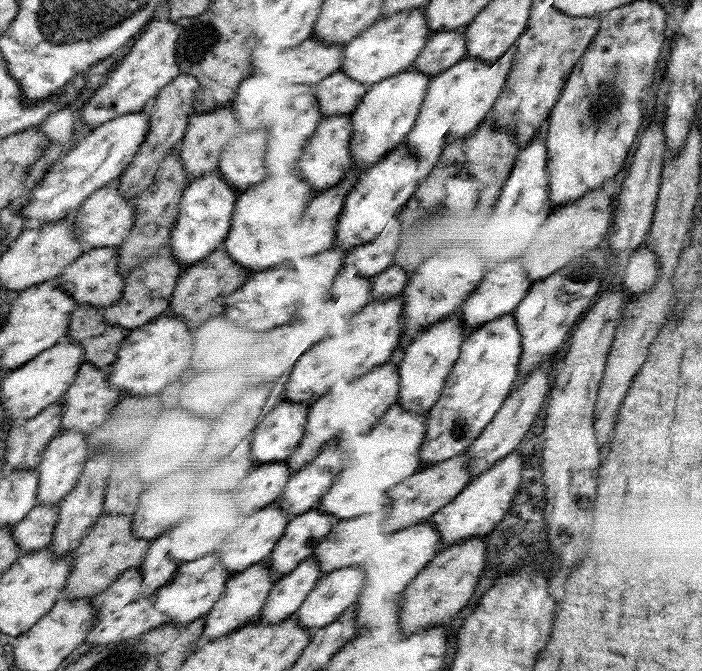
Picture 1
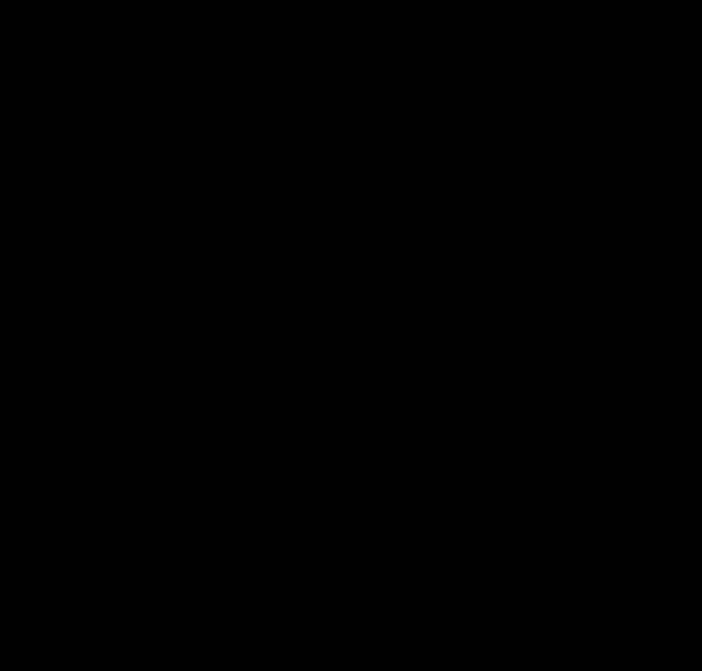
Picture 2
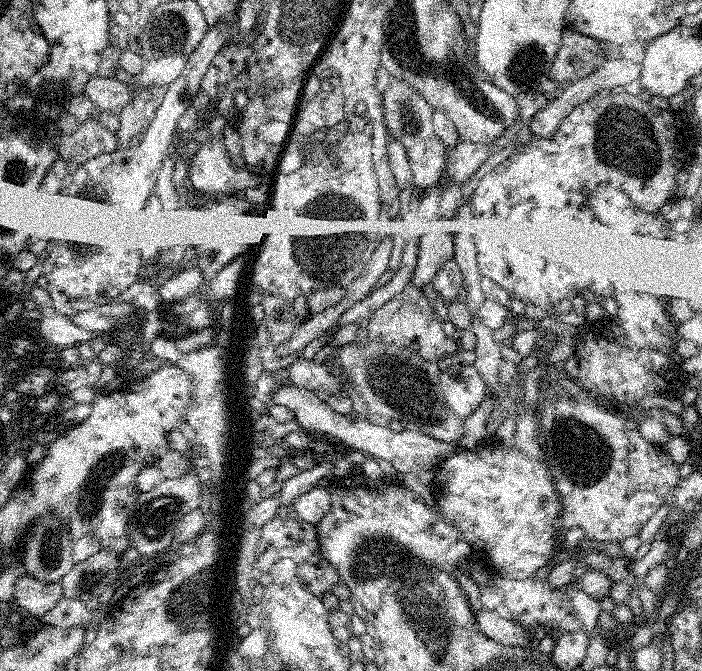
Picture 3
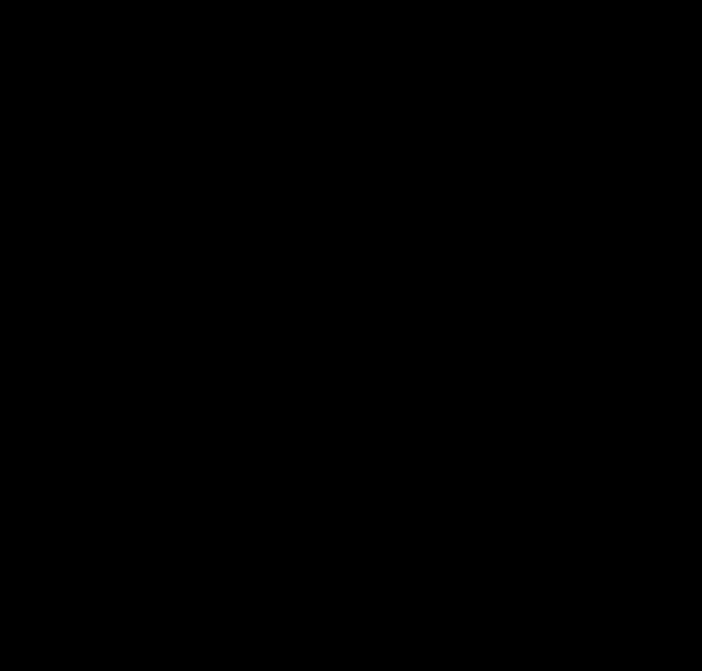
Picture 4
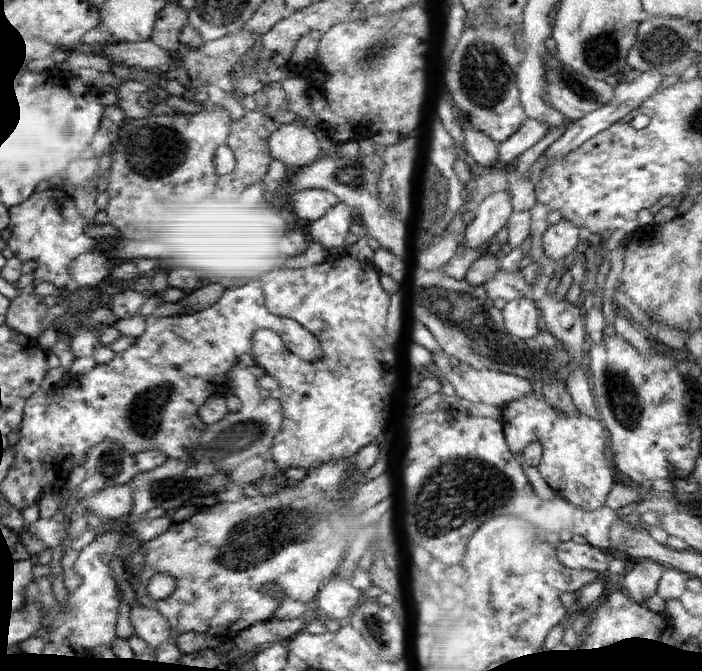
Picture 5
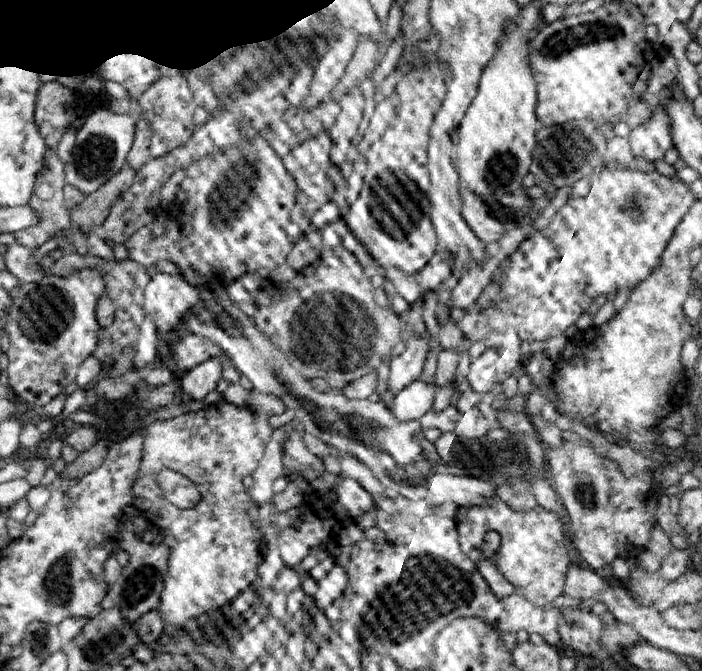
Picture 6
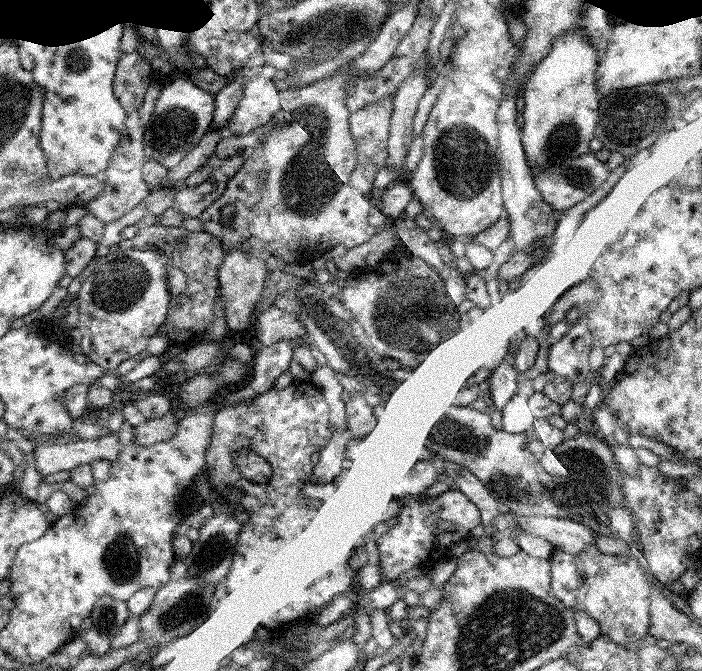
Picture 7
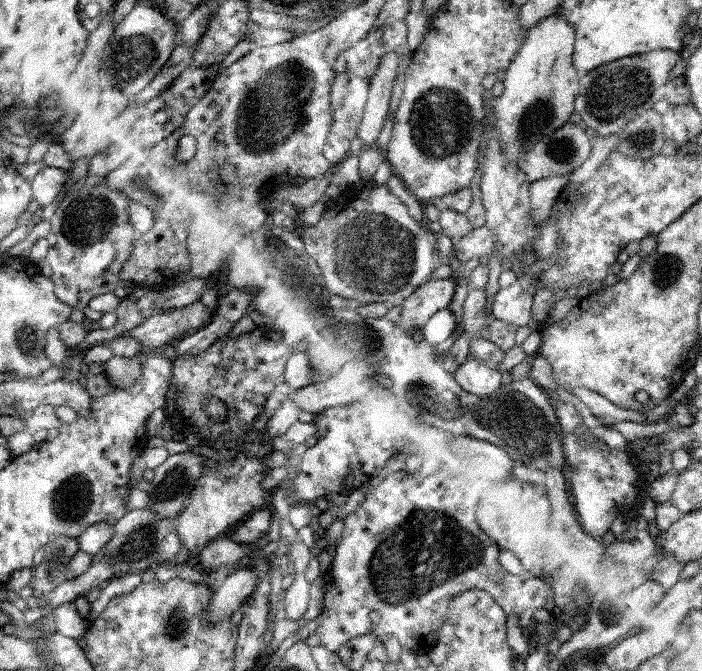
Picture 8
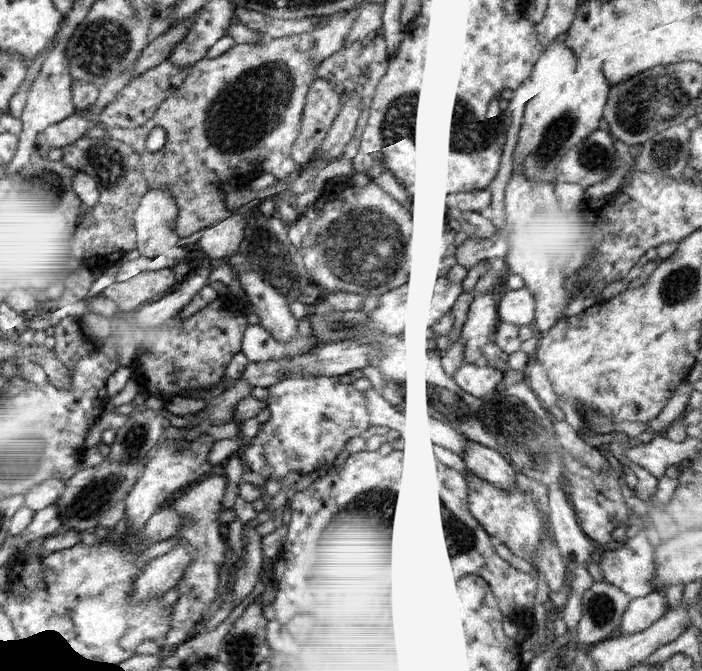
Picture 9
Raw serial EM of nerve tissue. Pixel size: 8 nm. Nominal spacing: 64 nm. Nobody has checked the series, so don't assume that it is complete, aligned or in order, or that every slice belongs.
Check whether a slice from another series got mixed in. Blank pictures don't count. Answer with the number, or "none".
1

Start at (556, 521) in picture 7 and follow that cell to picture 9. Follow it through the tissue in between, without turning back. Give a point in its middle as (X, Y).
(484, 462)

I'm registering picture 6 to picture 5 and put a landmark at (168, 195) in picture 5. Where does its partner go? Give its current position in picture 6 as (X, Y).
(59, 355)

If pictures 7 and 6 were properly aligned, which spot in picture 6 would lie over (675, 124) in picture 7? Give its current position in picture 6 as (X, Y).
(623, 134)

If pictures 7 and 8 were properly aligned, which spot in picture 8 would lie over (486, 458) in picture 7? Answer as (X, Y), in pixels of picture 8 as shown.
(397, 367)

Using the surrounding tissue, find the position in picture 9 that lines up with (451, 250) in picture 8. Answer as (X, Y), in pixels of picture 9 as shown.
(463, 247)

